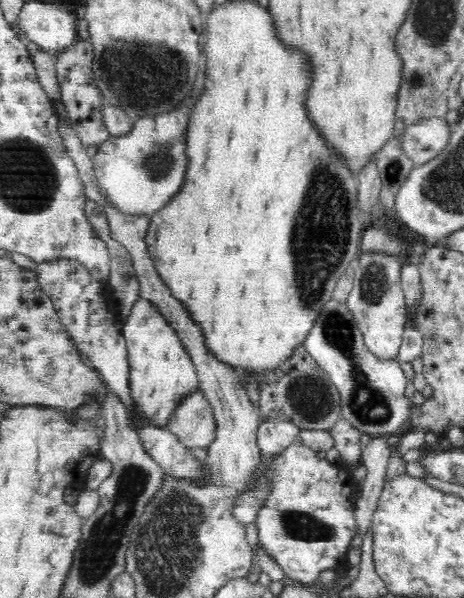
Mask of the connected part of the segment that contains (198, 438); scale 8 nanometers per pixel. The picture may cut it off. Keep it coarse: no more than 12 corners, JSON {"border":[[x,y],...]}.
{"border":[[205,394],[184,396],[166,427],[188,449],[209,448],[216,423]]}

